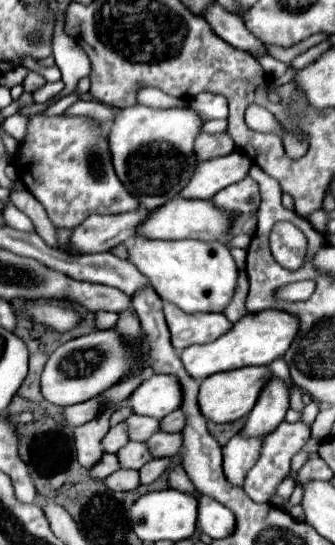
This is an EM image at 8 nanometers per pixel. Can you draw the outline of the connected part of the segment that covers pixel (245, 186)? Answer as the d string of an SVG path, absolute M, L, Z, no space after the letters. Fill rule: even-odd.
M250 176L246 180L240 180L238 184L224 188L214 196L214 204L220 208L226 208L230 212L238 214L252 214L260 206L260 192L258 182Z

